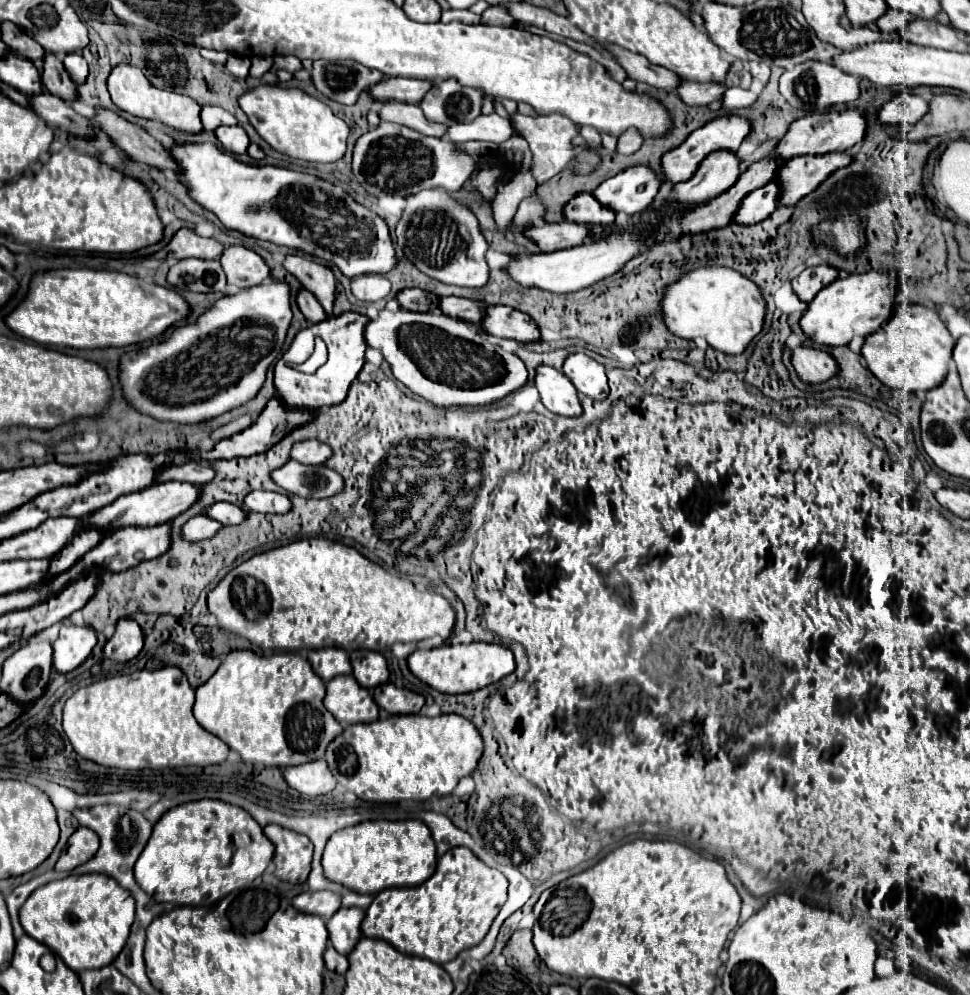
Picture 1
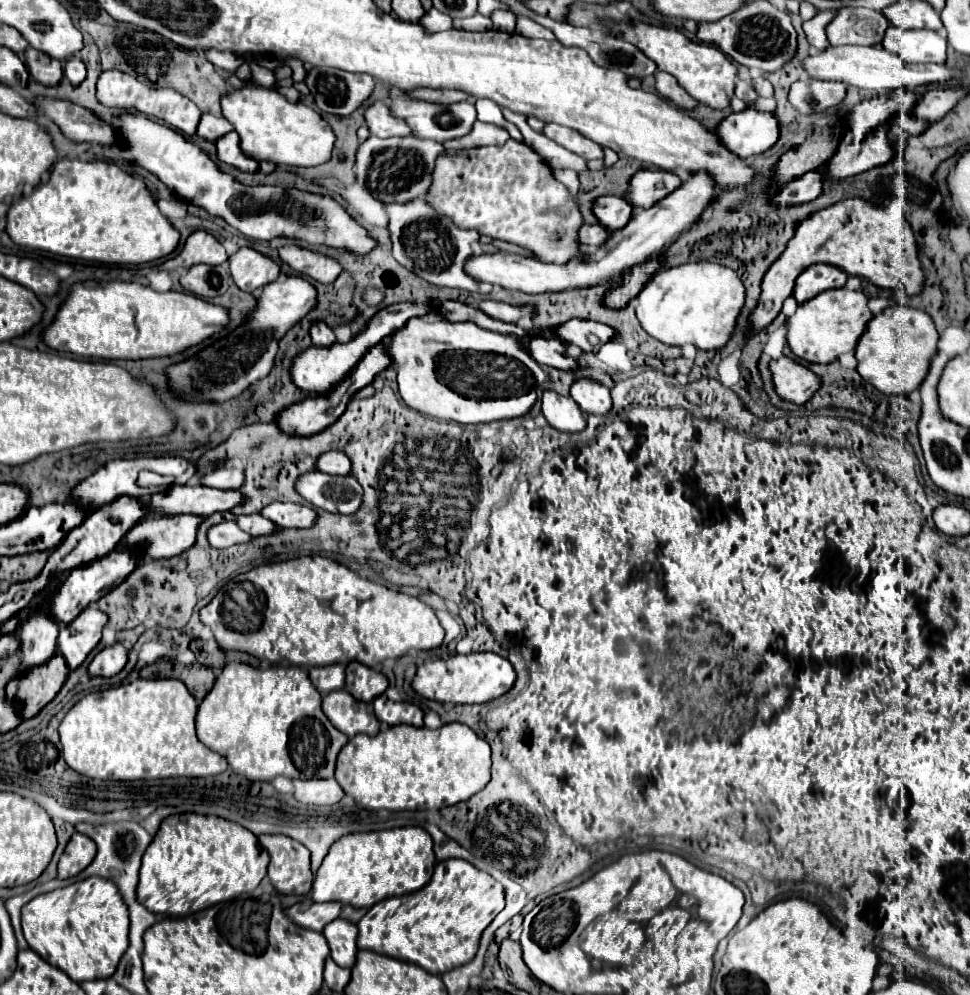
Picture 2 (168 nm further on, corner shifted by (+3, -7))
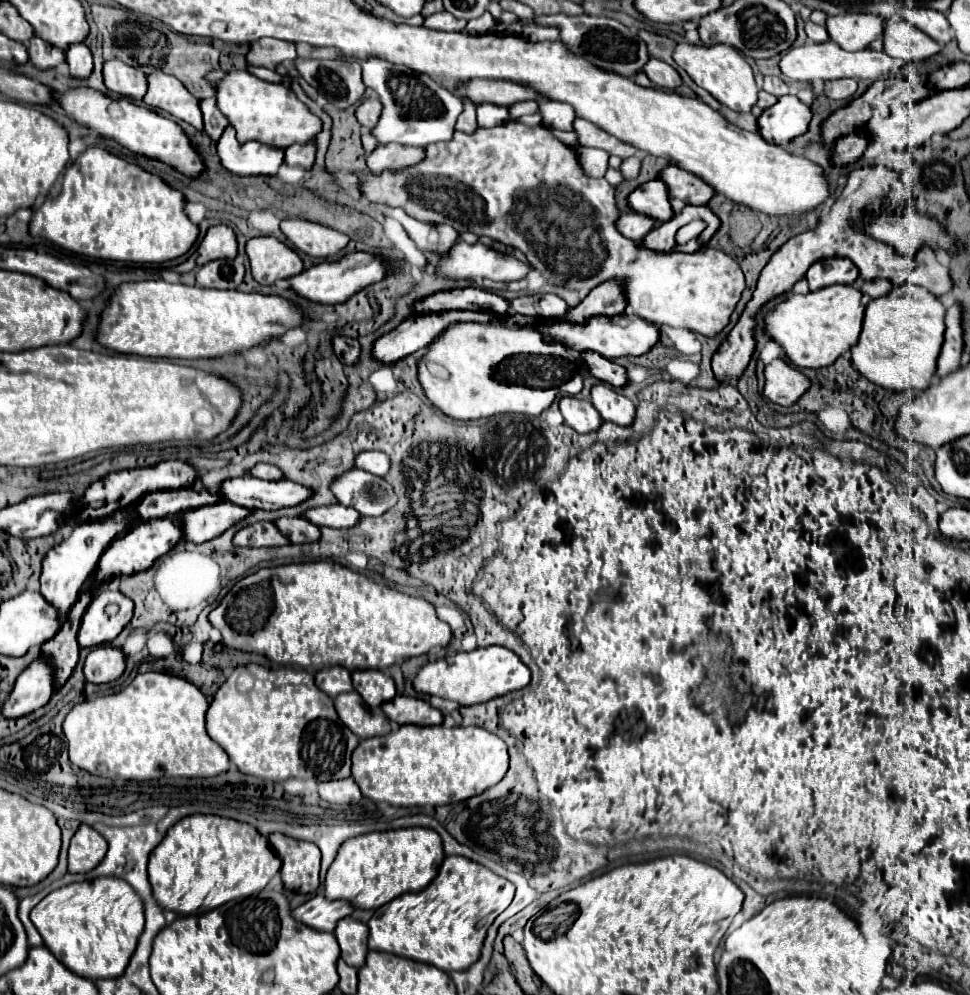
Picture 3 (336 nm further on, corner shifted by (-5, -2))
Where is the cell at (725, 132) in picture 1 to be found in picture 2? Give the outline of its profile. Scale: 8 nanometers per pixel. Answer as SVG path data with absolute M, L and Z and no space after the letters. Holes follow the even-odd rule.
M744 109L728 115L718 127L716 137L724 141L724 147L736 157L748 159L770 149L778 139L778 121L772 113L756 109Z

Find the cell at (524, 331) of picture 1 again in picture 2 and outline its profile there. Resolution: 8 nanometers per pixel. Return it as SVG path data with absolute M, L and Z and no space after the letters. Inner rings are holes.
M530 337L528 341L520 341L532 357L548 367L556 369L566 369L572 371L578 367L578 363L564 353L564 345L558 339L548 339L548 337Z

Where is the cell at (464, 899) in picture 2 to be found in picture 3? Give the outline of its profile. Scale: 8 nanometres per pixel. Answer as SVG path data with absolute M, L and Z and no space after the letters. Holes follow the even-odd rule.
M448 856L438 876L420 892L410 892L380 906L368 920L370 950L432 964L444 972L466 970L478 958L486 930L514 900L514 884L486 866Z

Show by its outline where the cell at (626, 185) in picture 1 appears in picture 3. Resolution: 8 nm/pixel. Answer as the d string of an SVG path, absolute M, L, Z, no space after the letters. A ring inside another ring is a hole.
M668 166L662 170L660 180L668 184L670 196L680 198L686 204L708 204L714 196L714 188L688 170L678 166Z

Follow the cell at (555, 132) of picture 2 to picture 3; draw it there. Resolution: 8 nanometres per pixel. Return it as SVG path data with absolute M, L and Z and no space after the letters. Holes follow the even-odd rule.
M578 118L578 120L574 122L574 130L576 130L576 134L578 134L580 146L600 148L600 150L606 150L608 154L620 156L622 160L624 160L624 158L630 158L630 156L634 156L634 154L642 154L640 150L632 148L630 144L624 144L622 140L616 140L616 136L606 134L602 128L598 128L596 124L592 124L590 120Z

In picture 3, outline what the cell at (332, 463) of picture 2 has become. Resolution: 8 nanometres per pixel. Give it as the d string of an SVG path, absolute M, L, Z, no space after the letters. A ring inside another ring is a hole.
M360 452L356 456L356 468L368 470L376 476L386 476L390 472L390 466L392 462L384 452Z

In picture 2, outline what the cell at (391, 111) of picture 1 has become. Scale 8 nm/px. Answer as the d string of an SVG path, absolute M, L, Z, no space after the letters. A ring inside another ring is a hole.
M382 101L372 103L366 109L364 117L366 117L370 133L376 135L376 137L394 137L394 135L406 137L406 135L412 135L408 125L404 125L404 121L400 121L398 117L392 117L390 107Z

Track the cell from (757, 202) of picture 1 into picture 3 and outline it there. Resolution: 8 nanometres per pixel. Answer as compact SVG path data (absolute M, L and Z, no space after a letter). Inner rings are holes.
M858 130L858 132L852 132L848 136L842 136L840 140L836 140L836 150L834 150L832 162L838 164L838 166L856 162L864 154L868 144L870 144L870 140L868 140L868 134L864 130Z

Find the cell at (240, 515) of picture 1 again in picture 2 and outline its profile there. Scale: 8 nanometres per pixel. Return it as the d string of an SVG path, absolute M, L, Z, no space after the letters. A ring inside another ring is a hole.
M240 515L240 517L236 517L236 523L240 525L240 529L250 533L252 537L268 535L274 531L274 523L264 519L262 515Z

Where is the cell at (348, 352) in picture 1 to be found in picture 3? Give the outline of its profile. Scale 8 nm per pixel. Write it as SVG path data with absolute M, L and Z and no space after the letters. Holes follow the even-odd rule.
M464 288L464 290L446 290L434 296L428 296L416 304L416 314L424 312L444 312L444 310L476 310L490 314L508 314L508 300L482 290L482 288Z

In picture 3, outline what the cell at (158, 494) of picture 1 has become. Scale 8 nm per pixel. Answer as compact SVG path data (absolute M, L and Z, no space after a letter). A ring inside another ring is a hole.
M232 478L220 486L224 500L234 502L244 508L278 510L286 506L298 506L312 496L302 484L292 484L292 480L264 482L260 478Z

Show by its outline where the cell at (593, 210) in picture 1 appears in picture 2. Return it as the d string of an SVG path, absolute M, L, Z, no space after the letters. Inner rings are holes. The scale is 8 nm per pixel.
M598 197L594 199L592 213L600 225L606 225L608 231L614 231L628 223L632 207L624 197Z

